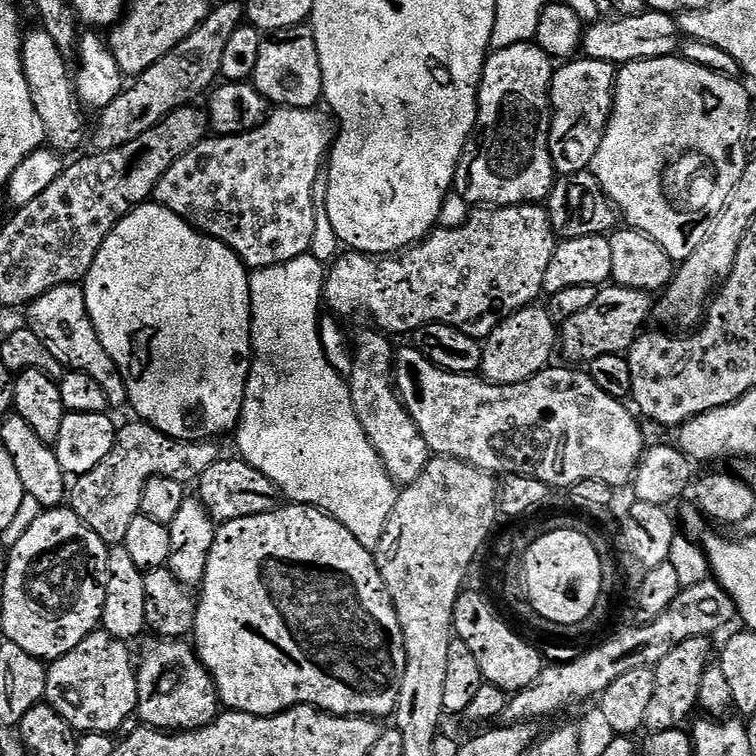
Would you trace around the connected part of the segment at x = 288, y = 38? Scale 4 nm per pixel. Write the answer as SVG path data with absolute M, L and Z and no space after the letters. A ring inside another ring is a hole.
M311 27L287 28L265 35L262 54L258 54L254 83L273 105L281 108L316 108L319 100L321 103L325 99L324 75Z

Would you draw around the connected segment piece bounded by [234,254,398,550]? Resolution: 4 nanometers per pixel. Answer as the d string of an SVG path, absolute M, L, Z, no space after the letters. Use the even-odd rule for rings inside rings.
M311 254L300 256L288 263L257 269L249 277L252 300L254 359L252 371L248 374L246 390L244 391L244 405L240 411L240 423L235 429L234 437L236 436L236 444L240 447L240 452L238 452L239 459L244 460L250 466L254 466L254 470L266 474L266 478L270 478L270 482L274 482L289 501L298 504L309 504L312 508L319 508L320 511L328 513L342 526L346 526L346 530L350 530L350 534L354 534L354 538L358 538L358 542L362 542L364 548L374 550L382 542L382 534L386 530L386 522L396 505L398 485L391 474L388 473L388 468L384 465L384 459L380 457L378 450L372 445L372 440L366 434L362 422L358 420L358 414L352 405L352 389L349 381L341 373L336 372L334 366L330 366L330 362L322 350L319 326L321 309L319 310L319 308L320 304L322 308L325 279L325 265Z

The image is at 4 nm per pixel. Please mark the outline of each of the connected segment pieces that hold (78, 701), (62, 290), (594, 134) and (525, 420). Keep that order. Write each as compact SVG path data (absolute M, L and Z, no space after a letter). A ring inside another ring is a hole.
M97 630L78 642L74 650L47 665L48 685L44 700L58 710L77 733L116 734L128 719L133 719L136 704L140 701L136 681L138 668L134 660L132 664L132 652L128 648L131 647L125 641Z
M79 283L63 284L46 294L42 294L30 305L32 312L31 327L44 340L44 344L54 354L58 362L64 364L65 369L74 372L85 372L106 390L109 405L113 409L125 407L128 404L126 382L110 354L102 346L100 336L94 330L90 314L86 310L84 290Z
M573 58L553 71L550 154L557 173L591 169L592 160L598 154L598 146L608 129L608 119L612 117L617 75L617 65L587 58Z
M401 347L396 354L394 383L436 456L453 456L493 474L499 473L501 464L509 473L541 480L552 490L568 490L583 480L601 480L614 490L627 484L629 487L646 453L641 421L625 401L616 400L598 387L587 371L554 367L547 366L536 376L517 384L496 384L476 374L448 372L431 364L419 347Z

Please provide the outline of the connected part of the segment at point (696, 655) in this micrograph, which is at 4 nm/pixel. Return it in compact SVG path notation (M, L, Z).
M706 636L698 638L686 638L662 662L654 665L656 681L654 682L654 698L650 702L650 707L646 710L646 722L644 728L652 732L661 732L671 728L679 728L685 722L684 719L698 708L700 703L699 690L702 687L702 678L706 670L714 660L713 641Z

